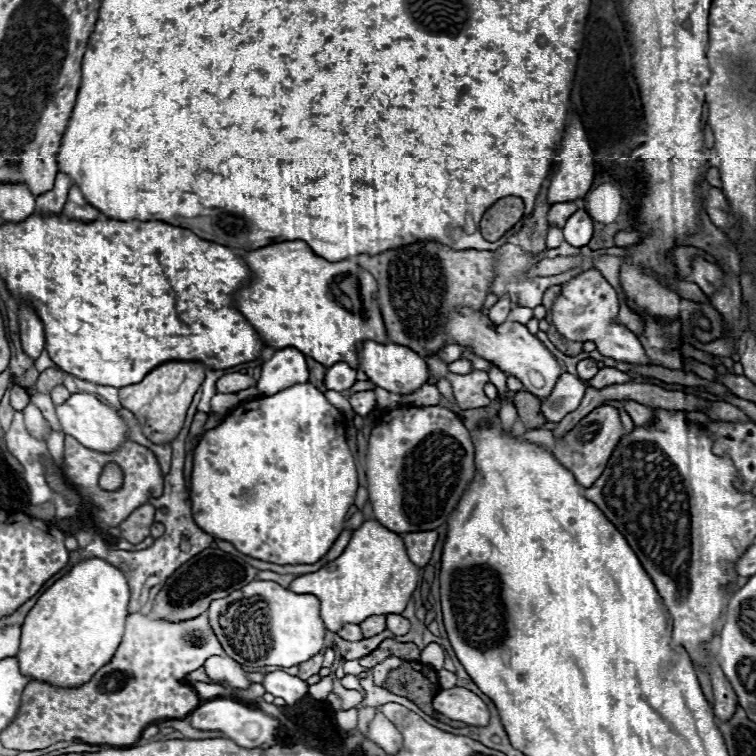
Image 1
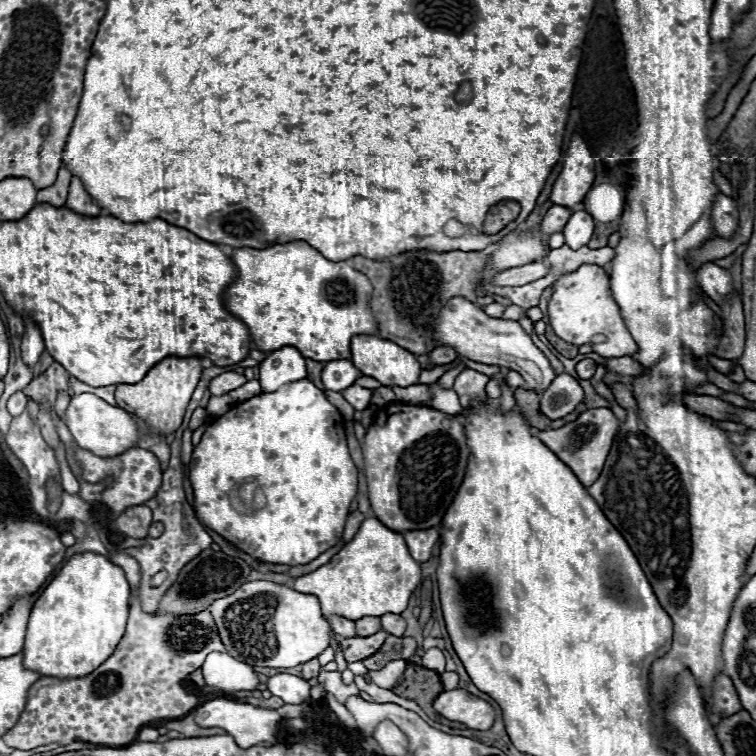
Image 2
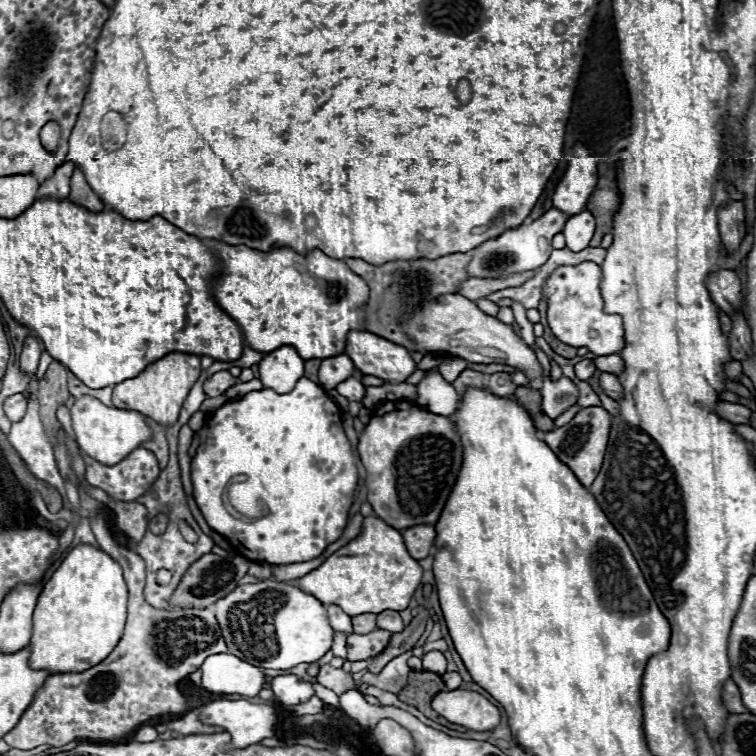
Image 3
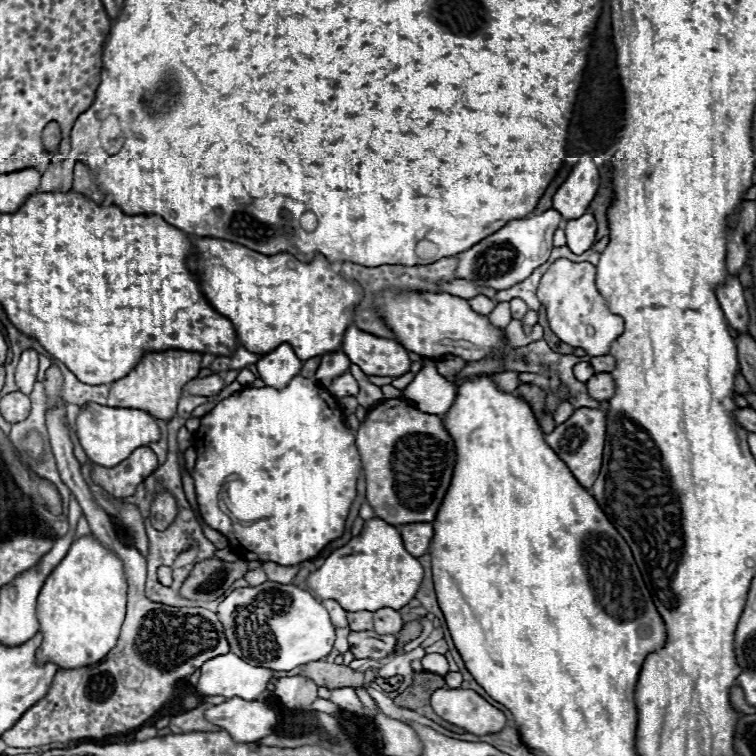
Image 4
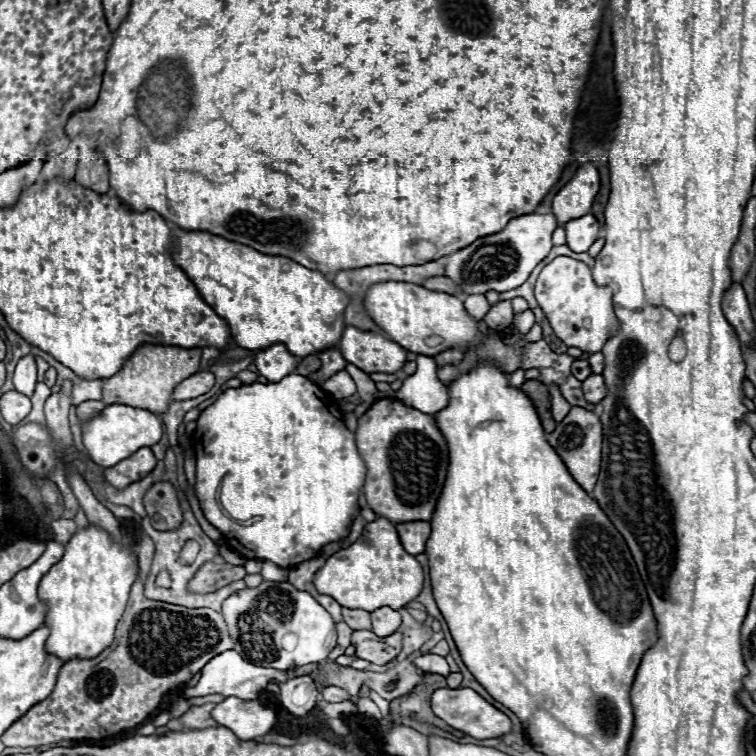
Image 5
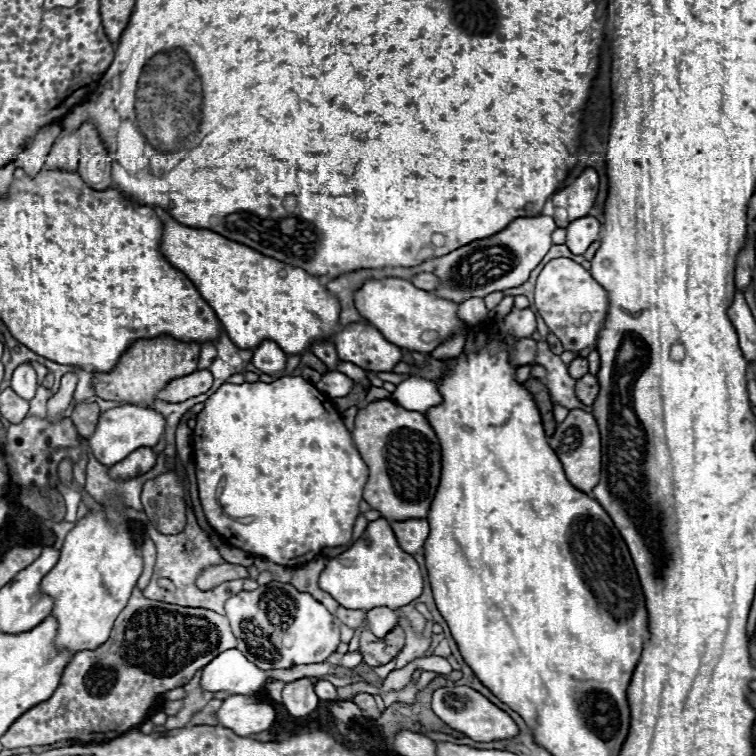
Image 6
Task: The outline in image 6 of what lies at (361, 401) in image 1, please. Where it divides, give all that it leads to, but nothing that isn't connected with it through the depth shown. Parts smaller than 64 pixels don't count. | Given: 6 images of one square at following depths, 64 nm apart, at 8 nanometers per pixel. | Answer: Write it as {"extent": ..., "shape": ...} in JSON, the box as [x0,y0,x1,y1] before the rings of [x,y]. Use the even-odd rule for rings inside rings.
{"extent":[316,372,352,398],"shape":[[[326,372],[320,382],[316,384],[316,388],[324,394],[328,394],[330,398],[340,398],[340,396],[346,396],[352,388],[352,380],[342,374],[342,372]]]}

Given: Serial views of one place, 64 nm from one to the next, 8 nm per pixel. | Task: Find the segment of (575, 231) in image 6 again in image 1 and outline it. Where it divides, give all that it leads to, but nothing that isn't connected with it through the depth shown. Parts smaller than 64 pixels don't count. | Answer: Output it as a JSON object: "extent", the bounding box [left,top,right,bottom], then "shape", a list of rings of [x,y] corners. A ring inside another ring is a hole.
{"extent":[562,210,592,248],"shape":[[[576,210],[568,218],[568,222],[562,230],[564,230],[564,238],[570,246],[582,248],[592,238],[592,218],[586,214],[586,210]]]}

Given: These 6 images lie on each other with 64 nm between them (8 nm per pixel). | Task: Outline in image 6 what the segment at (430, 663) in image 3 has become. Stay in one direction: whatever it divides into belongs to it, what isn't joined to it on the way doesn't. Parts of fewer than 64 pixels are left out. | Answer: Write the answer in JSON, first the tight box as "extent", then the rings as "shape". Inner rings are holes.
{"extent":[418,656,452,676],"shape":[[[428,656],[428,658],[422,658],[418,668],[436,672],[436,674],[440,674],[440,676],[446,676],[446,674],[452,672],[452,666],[448,664],[448,660],[446,660],[446,658],[440,658],[440,656]]]}

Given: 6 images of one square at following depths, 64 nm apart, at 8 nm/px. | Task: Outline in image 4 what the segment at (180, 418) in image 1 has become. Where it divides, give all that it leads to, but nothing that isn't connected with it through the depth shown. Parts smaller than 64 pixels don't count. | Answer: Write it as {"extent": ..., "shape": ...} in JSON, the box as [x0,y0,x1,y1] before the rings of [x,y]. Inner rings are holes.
{"extent":[108,350,202,420],"shape":[[[186,350],[148,352],[140,358],[140,362],[124,378],[114,380],[110,384],[108,406],[146,410],[154,418],[168,420],[176,414],[176,404],[180,400],[180,392],[182,392],[184,384],[198,376],[200,360],[202,360],[200,352],[186,352]]]}

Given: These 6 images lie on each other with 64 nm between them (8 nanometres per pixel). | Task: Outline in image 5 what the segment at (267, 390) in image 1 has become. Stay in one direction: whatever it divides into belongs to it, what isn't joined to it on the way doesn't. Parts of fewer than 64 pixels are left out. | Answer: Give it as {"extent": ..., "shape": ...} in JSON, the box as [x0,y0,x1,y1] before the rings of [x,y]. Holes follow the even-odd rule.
{"extent":[254,344,298,382],"shape":[[[272,344],[272,346],[256,352],[254,364],[256,364],[260,376],[268,378],[270,382],[278,382],[280,378],[292,374],[298,362],[282,344]]]}

